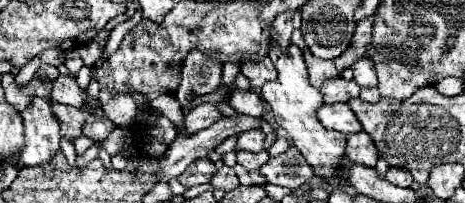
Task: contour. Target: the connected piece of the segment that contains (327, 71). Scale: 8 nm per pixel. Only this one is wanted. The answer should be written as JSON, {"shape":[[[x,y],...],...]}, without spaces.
{"shape":[[[303,50],[303,56],[305,56],[307,70],[309,70],[309,82],[311,82],[315,88],[321,88],[321,84],[323,84],[327,78],[339,76],[339,70],[335,68],[335,64],[333,64],[331,60],[321,60],[321,58],[313,56],[309,50]]]}

